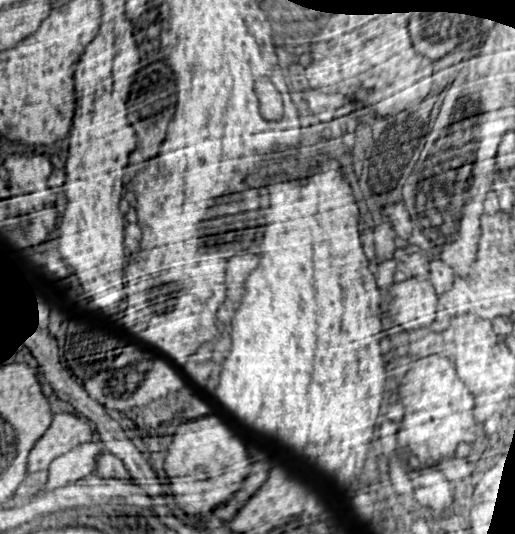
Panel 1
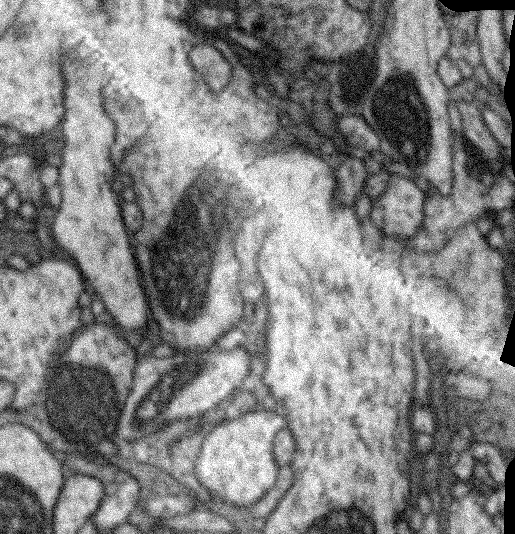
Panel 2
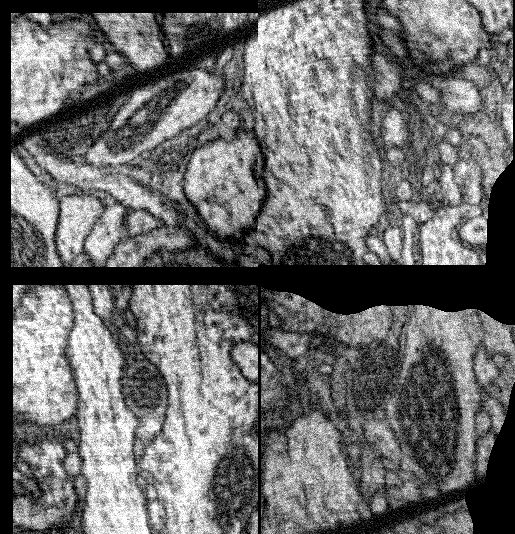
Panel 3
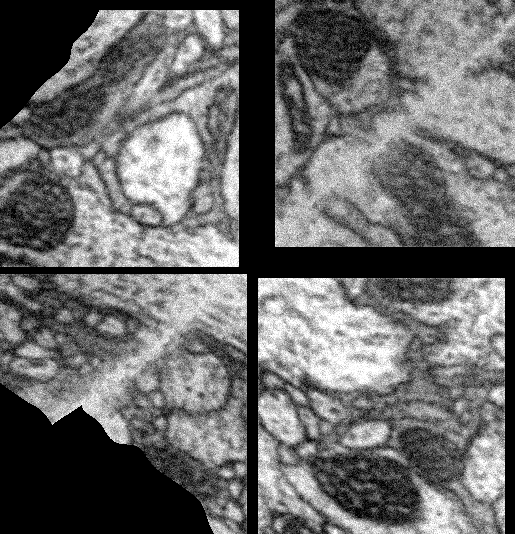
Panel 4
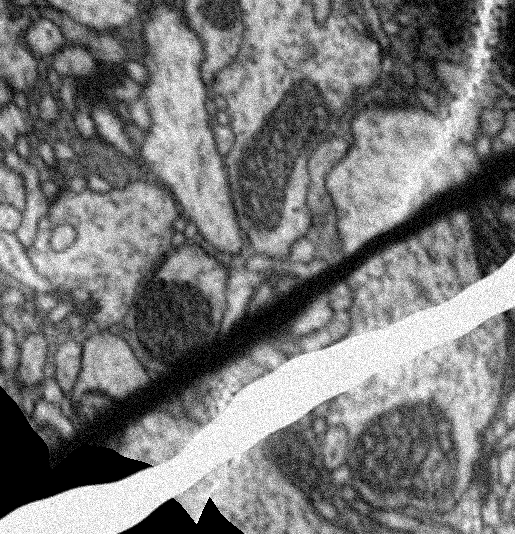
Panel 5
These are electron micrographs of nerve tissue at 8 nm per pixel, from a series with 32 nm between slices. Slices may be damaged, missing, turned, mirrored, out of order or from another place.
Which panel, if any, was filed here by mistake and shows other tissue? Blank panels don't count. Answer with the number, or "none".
none

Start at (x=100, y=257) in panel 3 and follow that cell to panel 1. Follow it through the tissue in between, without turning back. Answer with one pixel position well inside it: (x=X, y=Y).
(x=65, y=469)

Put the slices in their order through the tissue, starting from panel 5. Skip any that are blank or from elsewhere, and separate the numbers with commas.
5, 2, 4, 3, 1

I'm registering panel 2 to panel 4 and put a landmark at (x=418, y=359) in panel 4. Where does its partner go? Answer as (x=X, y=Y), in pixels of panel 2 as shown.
(x=273, y=130)

